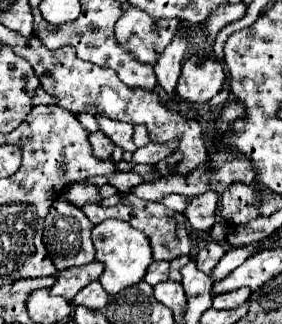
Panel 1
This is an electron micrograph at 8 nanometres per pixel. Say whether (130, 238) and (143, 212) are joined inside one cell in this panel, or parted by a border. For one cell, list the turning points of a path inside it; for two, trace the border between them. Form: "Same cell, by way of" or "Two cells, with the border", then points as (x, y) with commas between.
Two cells, with the border (128, 222), (132, 227), (139, 229), (140, 231), (142, 231), (142, 233), (144, 233), (144, 235), (146, 235), (146, 237), (148, 237), (155, 260)

